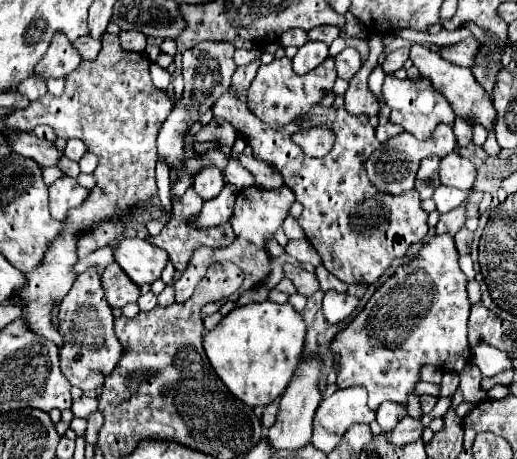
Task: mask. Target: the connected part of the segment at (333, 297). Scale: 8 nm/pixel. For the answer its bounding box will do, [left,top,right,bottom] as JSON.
[324,291,358,323]

